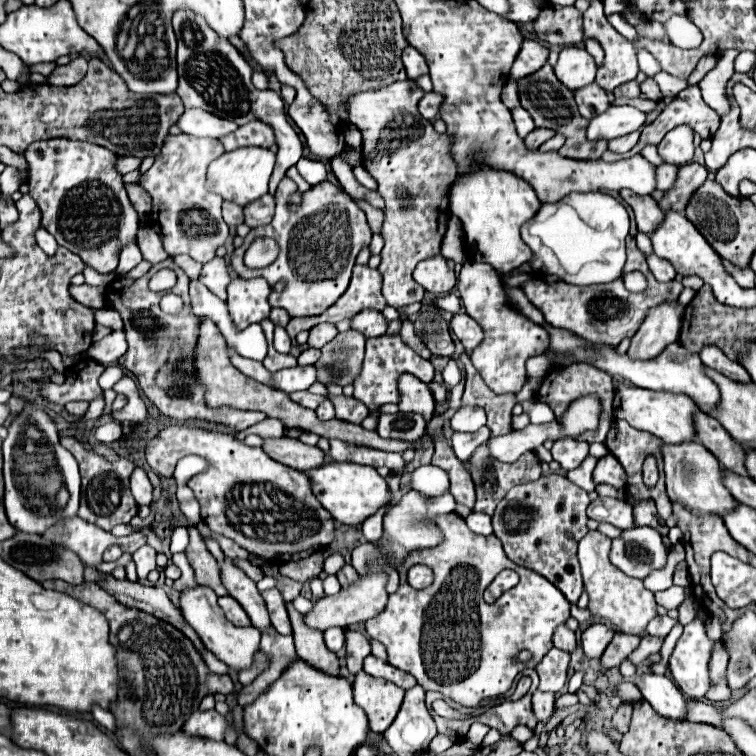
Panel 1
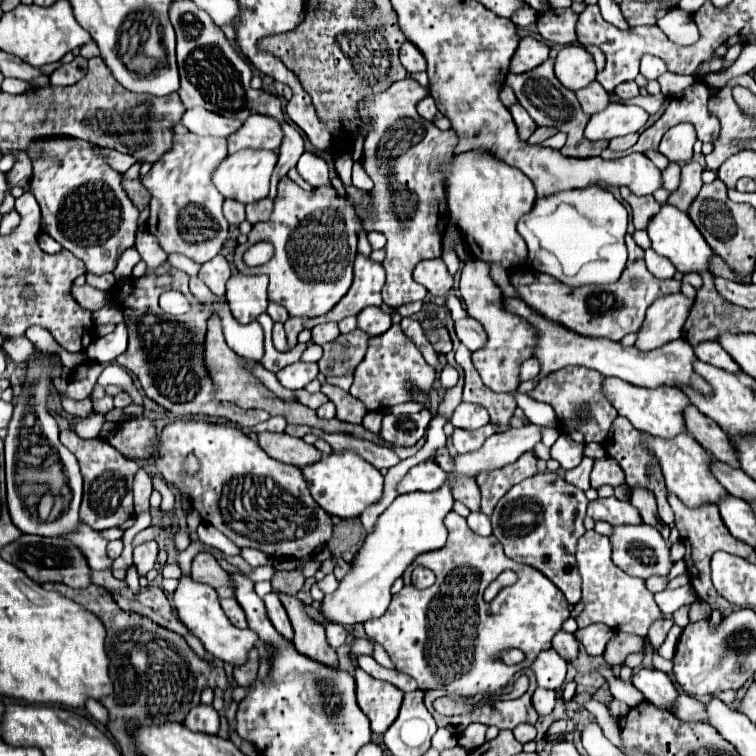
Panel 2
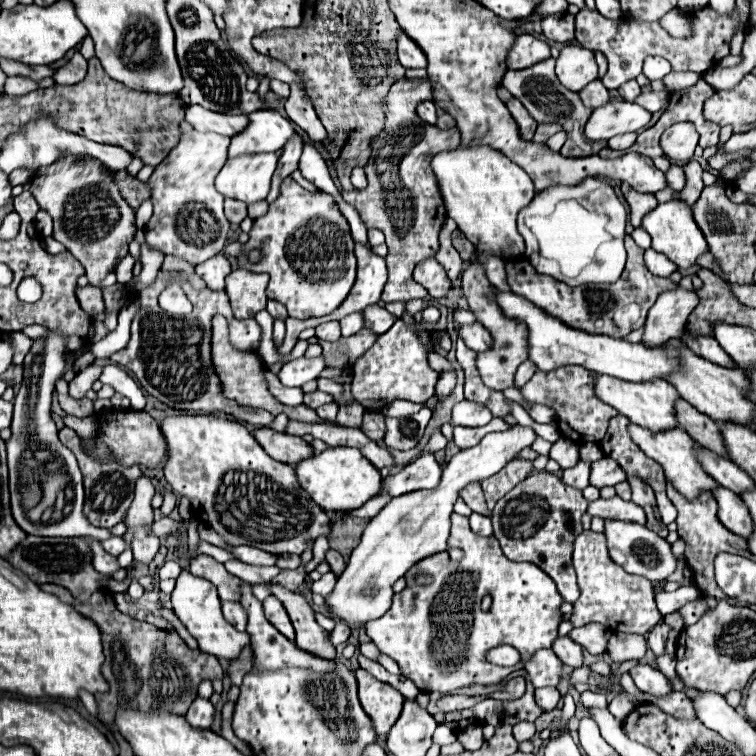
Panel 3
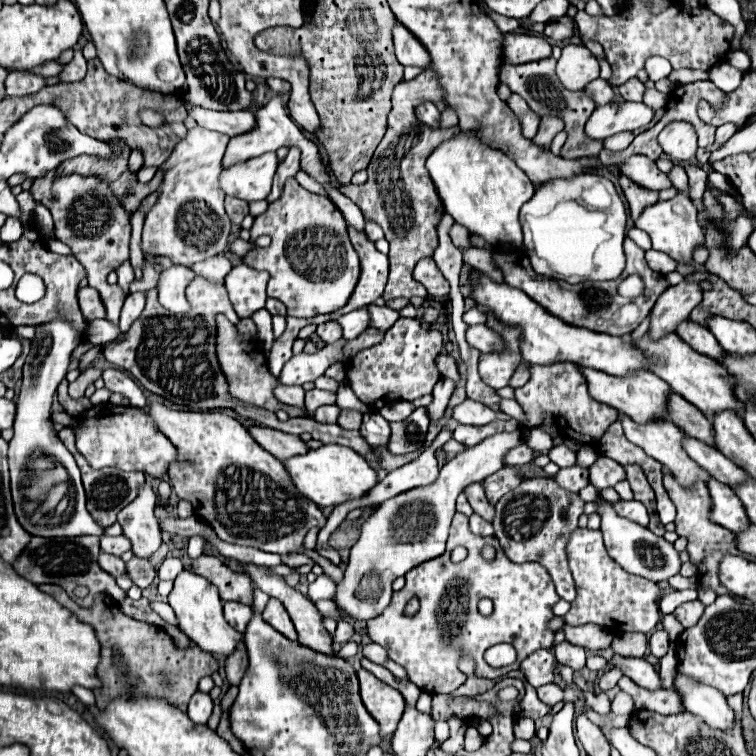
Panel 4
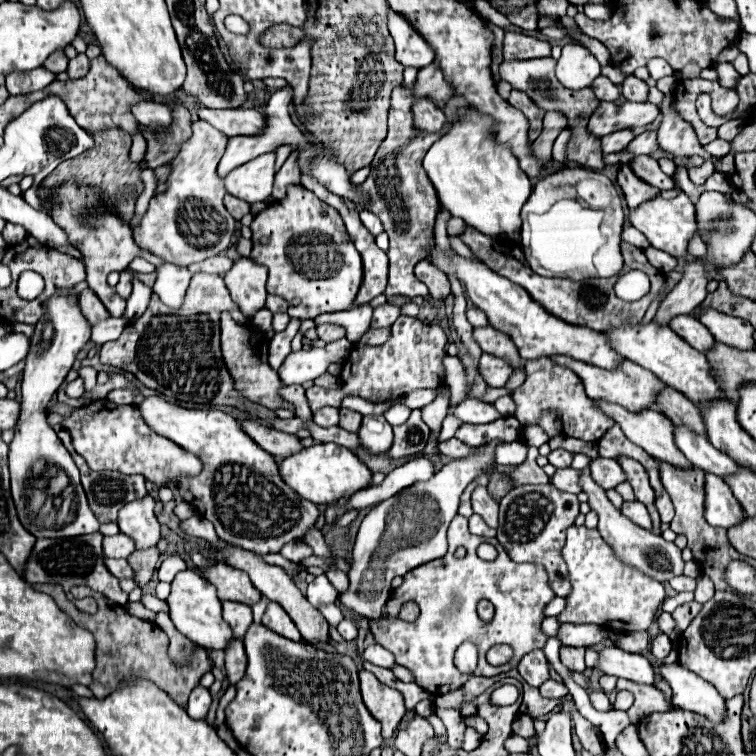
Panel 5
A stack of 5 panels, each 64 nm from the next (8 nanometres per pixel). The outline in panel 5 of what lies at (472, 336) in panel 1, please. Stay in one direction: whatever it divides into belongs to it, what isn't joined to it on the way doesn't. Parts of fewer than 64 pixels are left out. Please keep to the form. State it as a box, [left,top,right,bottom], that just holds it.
[474,326,524,370]

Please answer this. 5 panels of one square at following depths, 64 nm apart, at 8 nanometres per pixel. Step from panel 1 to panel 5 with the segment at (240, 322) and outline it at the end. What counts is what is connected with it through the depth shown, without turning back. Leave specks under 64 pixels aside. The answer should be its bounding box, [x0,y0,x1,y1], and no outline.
[224,258,268,316]

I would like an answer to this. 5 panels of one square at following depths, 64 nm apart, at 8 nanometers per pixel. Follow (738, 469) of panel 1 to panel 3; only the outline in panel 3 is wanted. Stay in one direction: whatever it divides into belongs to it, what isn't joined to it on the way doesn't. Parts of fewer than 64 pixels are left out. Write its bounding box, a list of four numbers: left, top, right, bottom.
[676,398,728,458]

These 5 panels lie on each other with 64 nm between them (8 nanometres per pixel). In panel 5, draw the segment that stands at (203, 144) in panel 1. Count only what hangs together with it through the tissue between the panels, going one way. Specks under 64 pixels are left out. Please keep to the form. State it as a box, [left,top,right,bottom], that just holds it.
[132,120,236,266]

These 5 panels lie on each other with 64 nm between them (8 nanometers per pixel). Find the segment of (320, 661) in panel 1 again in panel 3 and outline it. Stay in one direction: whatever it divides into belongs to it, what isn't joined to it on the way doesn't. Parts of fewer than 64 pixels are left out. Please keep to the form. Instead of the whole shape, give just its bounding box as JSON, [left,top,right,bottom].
[264,582,336,660]

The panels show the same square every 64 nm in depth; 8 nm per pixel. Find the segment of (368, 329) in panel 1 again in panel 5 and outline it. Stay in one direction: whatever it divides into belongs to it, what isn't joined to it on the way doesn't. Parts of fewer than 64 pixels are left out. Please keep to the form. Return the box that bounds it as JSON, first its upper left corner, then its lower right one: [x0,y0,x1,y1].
[372,304,400,328]

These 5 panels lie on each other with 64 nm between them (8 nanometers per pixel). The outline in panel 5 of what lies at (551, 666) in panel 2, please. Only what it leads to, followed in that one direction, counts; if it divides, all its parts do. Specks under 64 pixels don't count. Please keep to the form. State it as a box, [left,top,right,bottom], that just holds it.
[518,650,550,686]

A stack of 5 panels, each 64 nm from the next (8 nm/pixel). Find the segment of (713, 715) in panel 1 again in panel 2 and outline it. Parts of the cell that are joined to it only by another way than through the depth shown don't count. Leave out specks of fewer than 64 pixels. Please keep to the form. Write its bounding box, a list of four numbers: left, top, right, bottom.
[672,694,706,722]

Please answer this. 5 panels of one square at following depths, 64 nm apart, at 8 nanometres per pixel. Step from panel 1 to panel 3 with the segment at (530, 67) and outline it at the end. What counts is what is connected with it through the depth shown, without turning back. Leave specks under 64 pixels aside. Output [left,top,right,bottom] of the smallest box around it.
[506,34,550,70]

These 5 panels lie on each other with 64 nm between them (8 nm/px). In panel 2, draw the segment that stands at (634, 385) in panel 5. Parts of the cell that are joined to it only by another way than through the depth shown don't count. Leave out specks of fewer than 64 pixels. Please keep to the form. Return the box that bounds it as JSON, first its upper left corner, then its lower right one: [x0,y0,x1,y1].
[604,378,688,438]

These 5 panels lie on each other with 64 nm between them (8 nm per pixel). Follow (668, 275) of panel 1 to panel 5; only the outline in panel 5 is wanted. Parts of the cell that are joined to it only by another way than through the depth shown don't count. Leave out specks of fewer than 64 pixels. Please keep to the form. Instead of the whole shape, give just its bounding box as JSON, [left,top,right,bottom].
[646,246,676,272]

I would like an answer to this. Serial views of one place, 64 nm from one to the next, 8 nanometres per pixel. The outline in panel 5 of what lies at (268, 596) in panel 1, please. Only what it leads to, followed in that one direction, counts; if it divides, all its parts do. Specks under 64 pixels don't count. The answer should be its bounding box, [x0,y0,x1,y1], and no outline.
[262,602,302,642]

